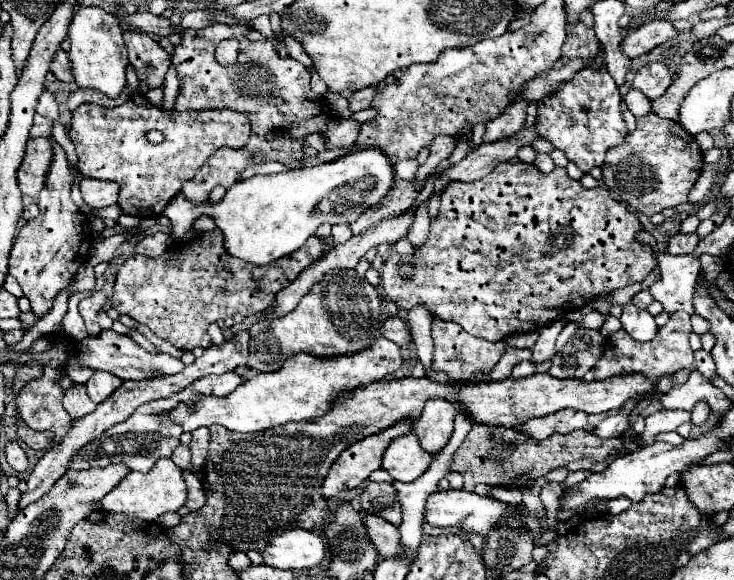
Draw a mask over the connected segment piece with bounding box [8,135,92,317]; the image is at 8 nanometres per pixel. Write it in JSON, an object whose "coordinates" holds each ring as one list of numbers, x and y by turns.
{"coordinates":[[50,135,52,139,52,163,46,175,44,189,38,197,40,215,36,219,26,221,26,225,20,229,14,247,10,251,10,265,8,273,20,283,24,295,30,299,32,311,42,317,52,309,52,299,62,291,68,289,78,267,86,263,90,253,90,223,84,217,84,213,74,205,70,197,70,189,76,179,76,171,70,169,68,155,64,147]]}

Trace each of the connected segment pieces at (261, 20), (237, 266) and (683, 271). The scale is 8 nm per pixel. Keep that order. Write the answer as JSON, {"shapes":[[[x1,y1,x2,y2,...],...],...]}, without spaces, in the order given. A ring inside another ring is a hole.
{"shapes":[[[261,15,260,17,254,19,254,21,251,22,251,25,253,29,256,29,258,32,260,32,266,39,269,39,274,46,277,46,277,41,271,28,269,16]],[[220,229,198,233,190,241,174,243,160,257,132,255,116,275,112,307,120,315,130,315,134,321,144,323,160,339,170,341,174,347,192,351,194,347,208,347,208,325,232,317,234,313,256,315,264,311,272,297,292,283,298,273,310,265,324,251,324,243,312,235,296,253,270,265,252,265,232,257,224,247]],[[641,231,637,239,649,244,652,251,658,257,658,265,662,271,660,281,656,281,650,287,650,293,656,301,662,303,664,311,676,313,676,311,686,311,694,313,694,289,696,289,696,277,700,273,700,261,698,257,702,255,702,249,696,247,694,253,690,255,670,255,662,253,654,237,647,231]]]}

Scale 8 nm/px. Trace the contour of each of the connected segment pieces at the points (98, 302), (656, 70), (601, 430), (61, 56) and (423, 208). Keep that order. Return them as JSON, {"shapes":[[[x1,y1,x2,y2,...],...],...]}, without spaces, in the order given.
{"shapes":[[[94,291,90,297,81,300,78,309,83,317,86,329,90,336,97,335,101,328,97,324,96,315,102,311,102,305,106,303,106,293,104,291]],[[656,61,640,67,632,79,632,85,640,89,650,101,654,101,666,93,672,81,674,81,674,73,668,69,668,65]],[[628,401,628,405,614,417,606,417,602,419,596,427,594,427,594,435,598,435,600,439,610,439,610,437,620,437,626,429,628,429,628,415,632,413,636,401]],[[62,49,52,59,52,69,50,71,58,77,58,81,66,81,66,83,74,81,74,77,72,77,72,61,70,61,68,53,62,51]],[[420,205,420,209,414,215,414,223,412,223,412,231,408,235,412,245,420,245,426,241,428,235,428,227,430,227,430,217,428,217,428,205]]]}

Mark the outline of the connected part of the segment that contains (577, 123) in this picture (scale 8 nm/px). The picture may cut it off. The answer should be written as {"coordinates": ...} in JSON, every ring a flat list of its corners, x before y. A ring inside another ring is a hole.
{"coordinates":[[582,69,570,81,566,81,554,97,546,99,538,109,536,129,540,137,552,141,552,145,566,153,568,161,576,163,584,173,604,163,606,149,620,145,626,137,626,125,620,111,620,91,614,79,602,69],[586,107,586,111,584,111]]}

